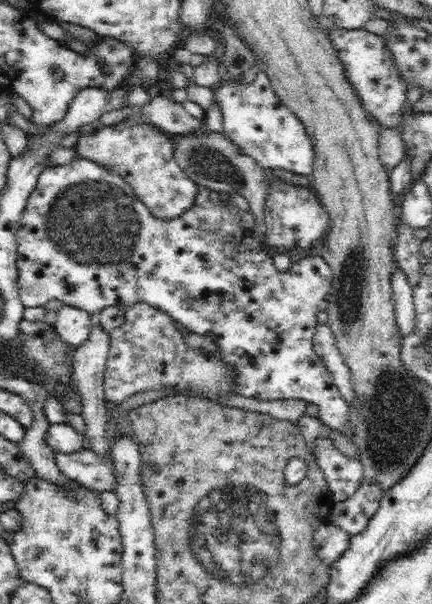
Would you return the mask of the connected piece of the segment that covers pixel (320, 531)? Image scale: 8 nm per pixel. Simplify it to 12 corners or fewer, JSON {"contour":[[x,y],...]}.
{"contour":[[321,524],[313,536],[315,555],[334,564],[350,546],[338,525]]}

